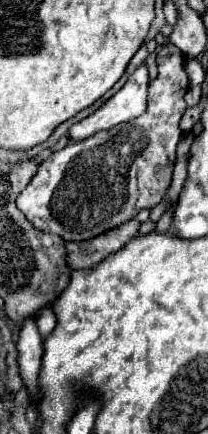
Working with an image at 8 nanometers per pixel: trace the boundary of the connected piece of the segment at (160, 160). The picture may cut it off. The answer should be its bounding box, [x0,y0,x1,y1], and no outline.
[17,42,189,242]

